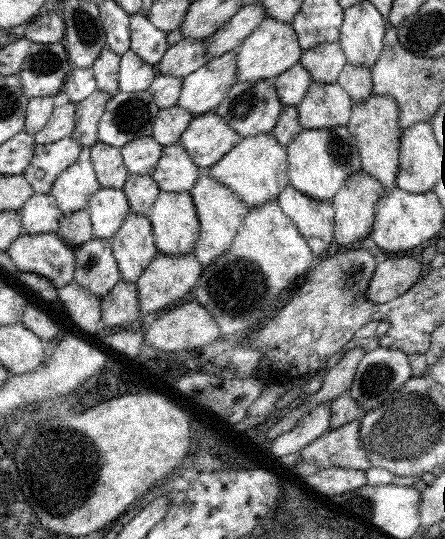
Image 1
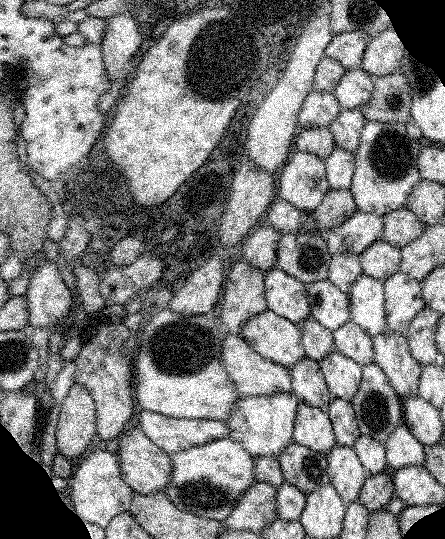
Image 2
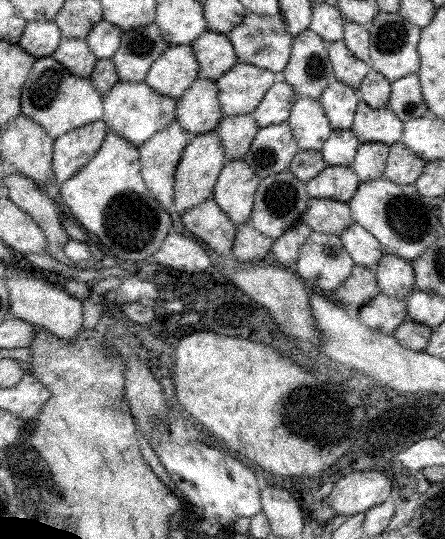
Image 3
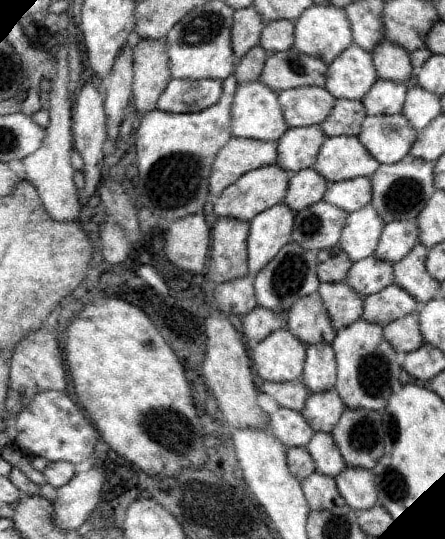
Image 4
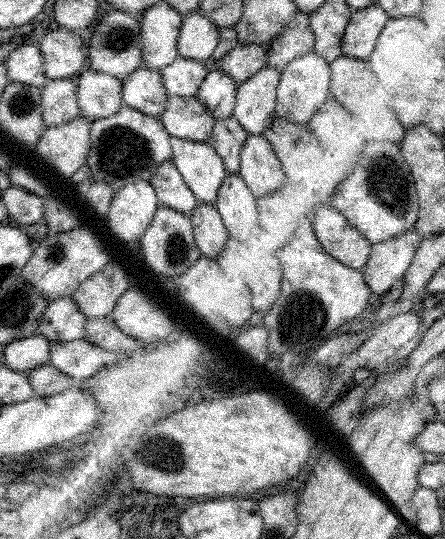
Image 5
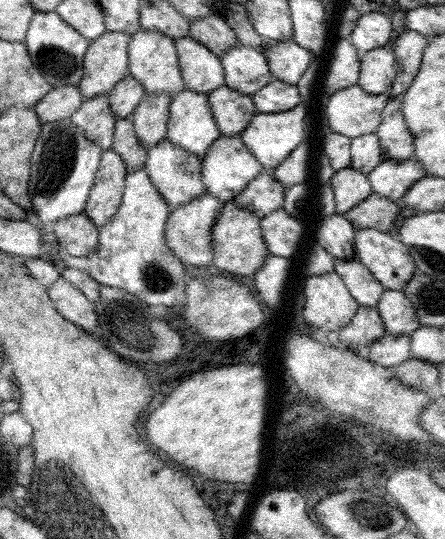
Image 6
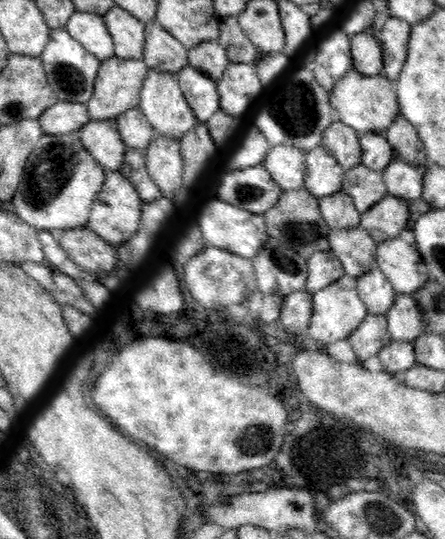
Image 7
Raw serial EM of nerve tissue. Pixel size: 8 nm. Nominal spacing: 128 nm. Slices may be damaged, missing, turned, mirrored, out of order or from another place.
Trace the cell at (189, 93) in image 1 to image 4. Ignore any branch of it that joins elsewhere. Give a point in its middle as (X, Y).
(350, 76)

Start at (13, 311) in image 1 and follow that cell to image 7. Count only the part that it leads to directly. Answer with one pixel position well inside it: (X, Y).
(404, 320)

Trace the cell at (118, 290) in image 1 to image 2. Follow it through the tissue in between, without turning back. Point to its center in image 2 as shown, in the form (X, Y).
(259, 250)

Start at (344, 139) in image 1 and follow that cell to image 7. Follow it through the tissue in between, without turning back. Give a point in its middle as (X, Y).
(51, 196)

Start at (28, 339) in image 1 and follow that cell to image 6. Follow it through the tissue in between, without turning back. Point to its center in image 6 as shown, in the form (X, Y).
(392, 350)

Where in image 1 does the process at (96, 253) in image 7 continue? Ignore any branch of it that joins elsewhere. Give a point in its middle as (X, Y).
(355, 208)

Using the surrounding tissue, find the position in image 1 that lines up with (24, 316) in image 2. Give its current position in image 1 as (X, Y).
(345, 407)

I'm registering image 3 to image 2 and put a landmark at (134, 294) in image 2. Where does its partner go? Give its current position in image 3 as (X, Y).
(133, 283)

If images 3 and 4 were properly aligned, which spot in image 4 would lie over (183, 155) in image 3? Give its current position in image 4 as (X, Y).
(265, 164)

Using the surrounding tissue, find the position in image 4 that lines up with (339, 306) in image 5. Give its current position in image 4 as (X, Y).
(147, 150)

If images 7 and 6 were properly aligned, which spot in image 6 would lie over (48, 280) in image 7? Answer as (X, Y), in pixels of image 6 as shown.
(50, 275)

